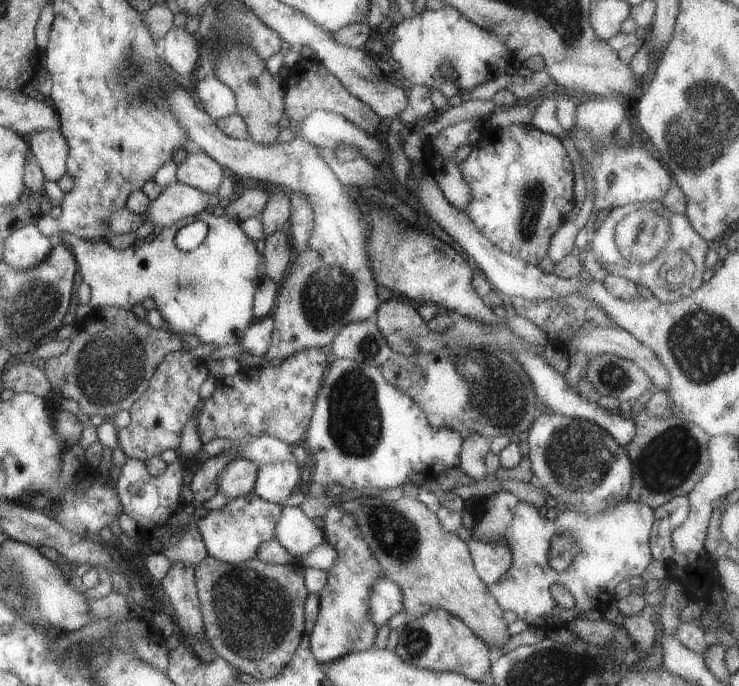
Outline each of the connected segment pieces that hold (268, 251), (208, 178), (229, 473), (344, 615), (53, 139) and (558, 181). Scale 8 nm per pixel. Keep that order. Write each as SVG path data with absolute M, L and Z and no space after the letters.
M286 229L275 231L260 243L260 253L263 259L264 274L275 284L279 285L283 278L283 270L289 264L289 241L286 238Z
M185 150L186 156L176 167L176 180L183 184L189 184L203 193L213 194L217 192L223 170L210 156L201 151Z
M247 459L229 461L216 476L216 492L221 492L228 500L251 493L259 466Z
M330 505L321 517L322 536L335 549L336 557L335 562L326 568L325 584L316 594L318 613L315 624L308 632L310 653L320 664L327 664L344 654L371 648L379 628L367 616L371 589L381 578L382 570L356 527L355 517L339 509L337 505Z
M43 129L27 136L29 152L45 181L56 181L66 173L68 146L58 129Z
M527 123L490 127L472 144L468 156L458 164L458 169L468 186L468 205L464 213L479 234L501 252L527 264L536 265L543 260L551 236L575 205L573 171L561 140Z

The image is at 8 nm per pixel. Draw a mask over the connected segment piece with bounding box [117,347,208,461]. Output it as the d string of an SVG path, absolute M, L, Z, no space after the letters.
M186 347L163 358L155 367L143 394L128 408L129 424L117 431L117 447L121 447L128 459L146 461L165 449L176 451L182 428L196 410L199 385L207 375L203 359L192 357Z

